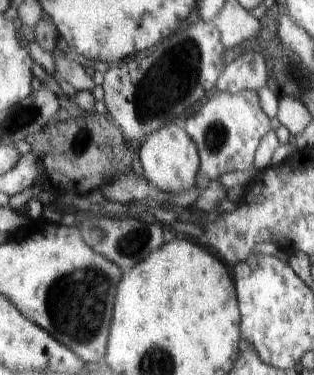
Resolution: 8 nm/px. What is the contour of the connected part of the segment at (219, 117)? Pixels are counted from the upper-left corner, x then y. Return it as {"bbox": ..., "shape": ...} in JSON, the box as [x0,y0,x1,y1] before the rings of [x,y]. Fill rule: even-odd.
{"bbox":[181,90,271,192],"shape":[[[243,90],[237,93],[214,91],[199,109],[181,122],[193,138],[200,159],[194,187],[203,192],[208,184],[231,171],[245,171],[253,165],[259,141],[271,129],[270,117],[263,111],[258,93]]]}

